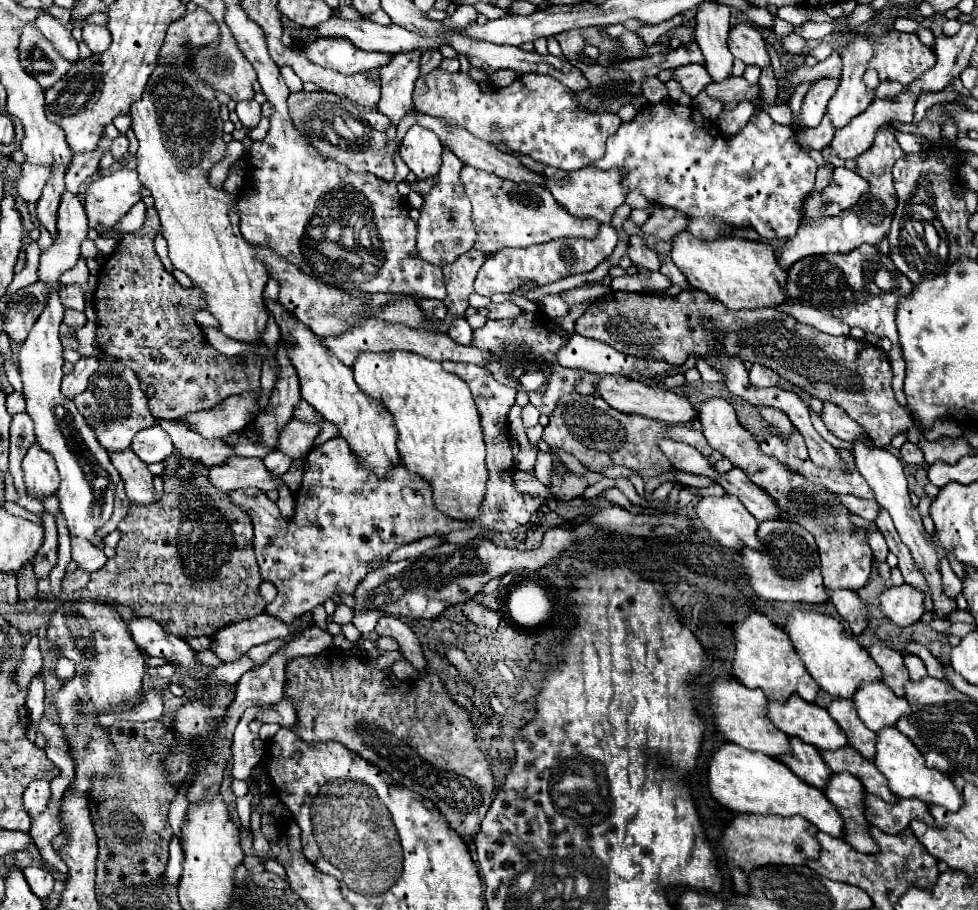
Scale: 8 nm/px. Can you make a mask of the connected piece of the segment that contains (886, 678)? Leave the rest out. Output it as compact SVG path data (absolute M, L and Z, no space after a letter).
M874 644L866 650L874 658L878 668L882 670L882 682L888 688L892 688L892 692L896 696L904 696L904 684L906 684L906 680L910 680L910 676L906 676L906 666L904 666L902 654L888 646L882 646L882 644Z

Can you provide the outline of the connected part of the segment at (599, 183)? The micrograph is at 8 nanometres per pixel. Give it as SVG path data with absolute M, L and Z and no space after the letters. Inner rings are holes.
M580 168L574 172L568 172L566 178L562 180L554 180L554 178L547 178L546 188L552 192L552 196L556 198L556 202L566 208L568 212L572 212L572 216L576 218L594 218L600 224L610 224L612 214L616 212L618 206L624 204L626 192L620 186L620 170L596 170L596 168Z

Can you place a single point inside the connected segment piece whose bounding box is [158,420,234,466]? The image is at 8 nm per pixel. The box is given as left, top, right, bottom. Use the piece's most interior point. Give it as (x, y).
(187, 442)

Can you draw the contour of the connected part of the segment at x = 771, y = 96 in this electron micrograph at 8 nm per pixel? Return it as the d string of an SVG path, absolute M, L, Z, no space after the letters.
M772 66L764 68L762 74L760 74L760 100L766 104L766 106L774 106L776 100L778 100L778 80L774 76L774 70Z

